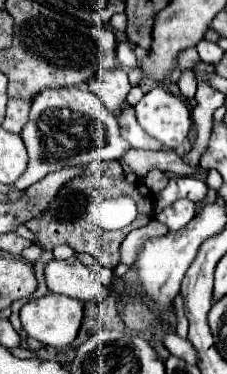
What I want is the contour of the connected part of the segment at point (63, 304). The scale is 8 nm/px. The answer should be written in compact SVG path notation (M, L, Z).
M48 293L48 295L40 297L40 299L30 299L28 303L24 303L20 307L20 323L22 323L24 333L28 337L40 341L42 345L68 347L76 339L76 333L80 329L82 315L84 315L82 307L84 305L78 299L72 299L72 297L66 297L66 295Z

